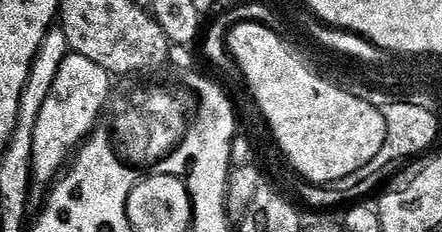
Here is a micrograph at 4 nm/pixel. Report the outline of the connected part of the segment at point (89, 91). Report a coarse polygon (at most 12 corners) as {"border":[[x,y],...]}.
{"border":[[67,52],[34,128],[49,186],[99,128],[111,73]]}

